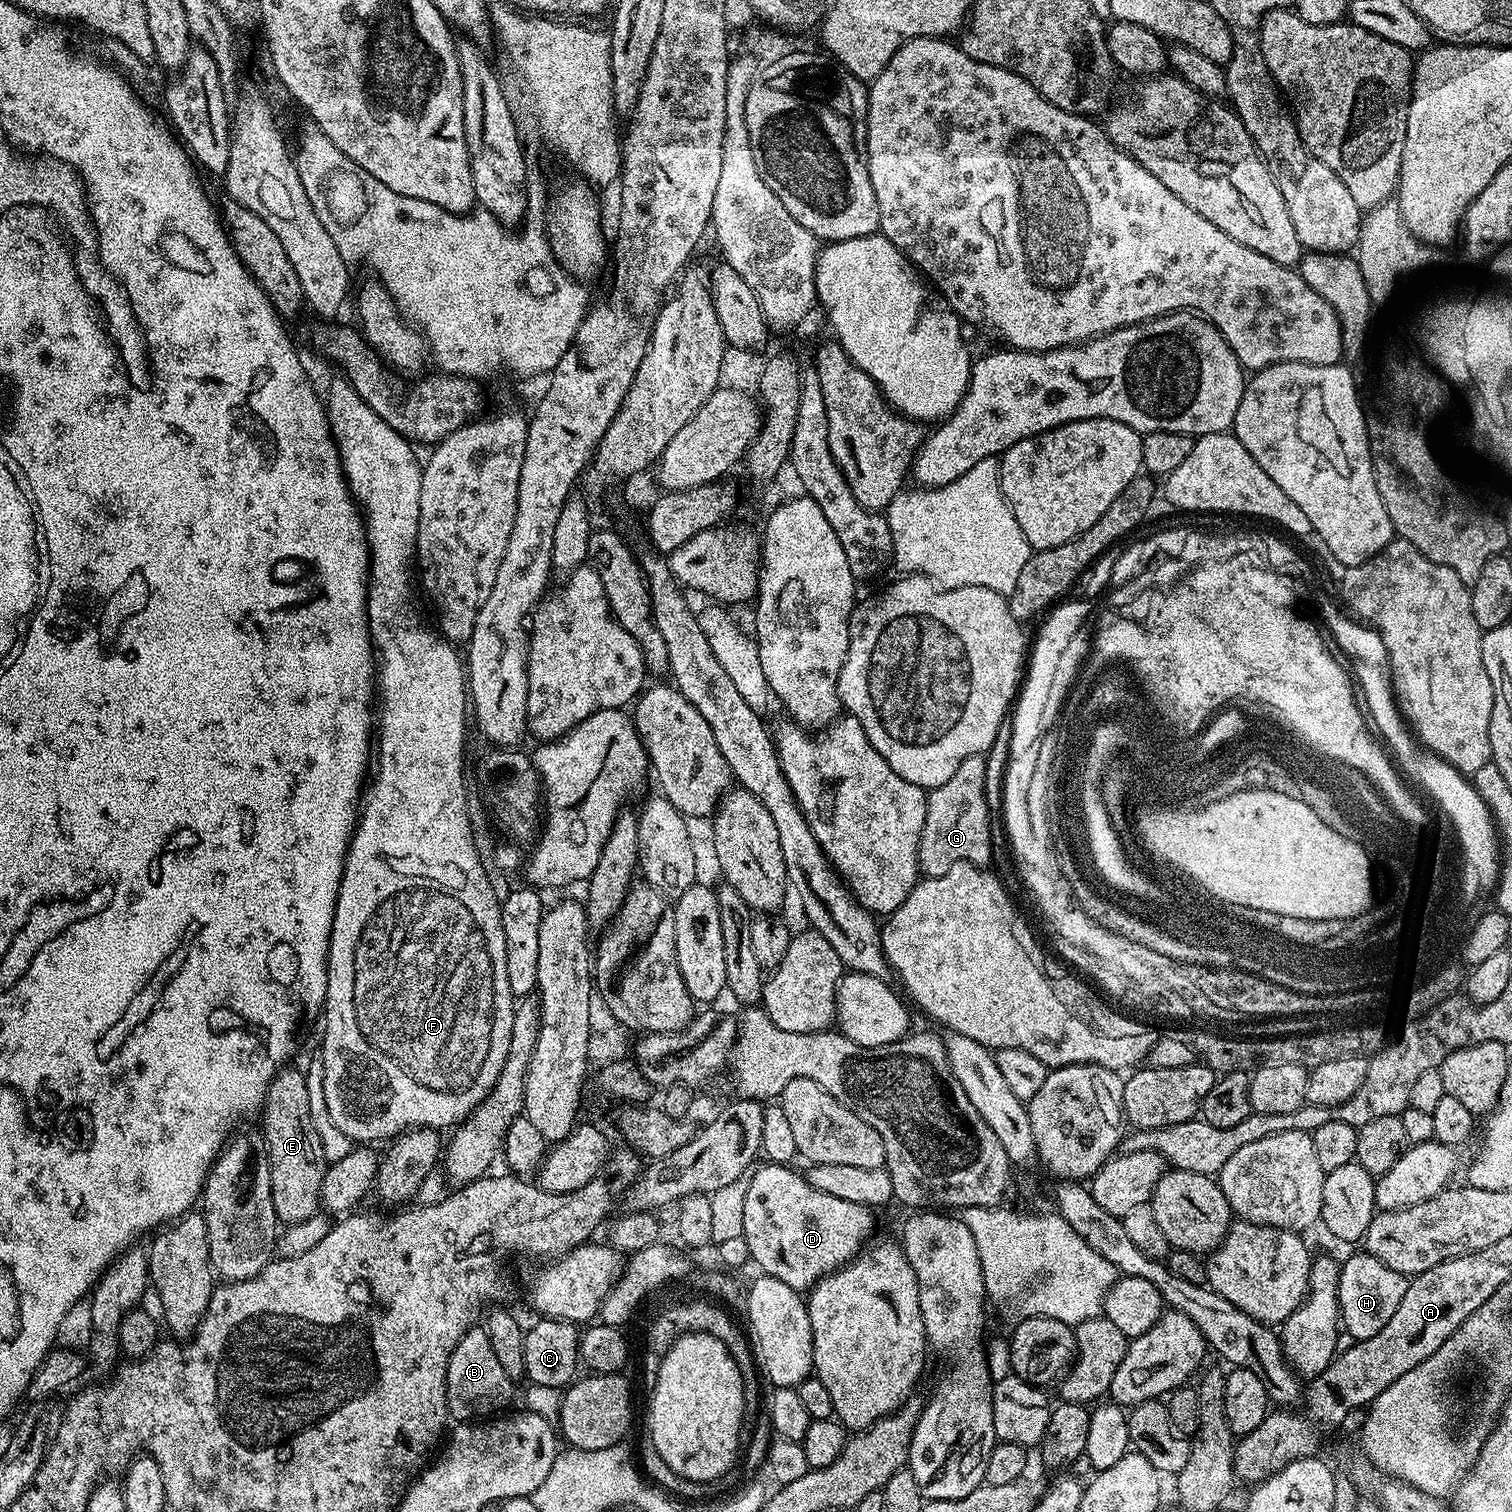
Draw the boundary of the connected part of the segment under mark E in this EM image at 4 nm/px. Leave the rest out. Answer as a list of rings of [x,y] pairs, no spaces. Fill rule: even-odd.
[[[281,1067],[264,1095],[262,1135],[268,1145],[270,1194],[274,1198],[276,1219],[281,1225],[301,1223],[321,1211],[320,1191],[329,1162],[322,1154],[322,1138],[314,1130],[310,1110],[310,1080],[303,1071]]]

